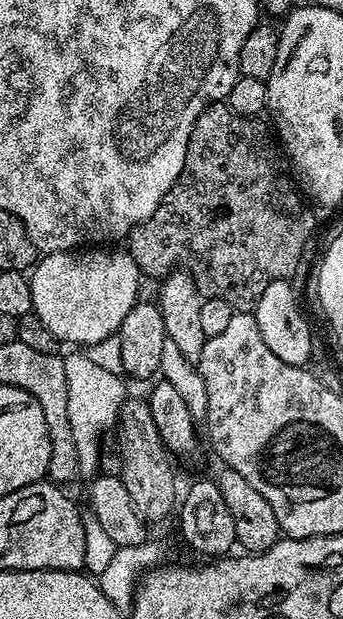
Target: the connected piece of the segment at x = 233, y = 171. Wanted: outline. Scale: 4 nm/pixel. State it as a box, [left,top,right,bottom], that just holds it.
[128,102,314,312]

